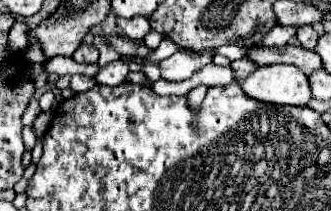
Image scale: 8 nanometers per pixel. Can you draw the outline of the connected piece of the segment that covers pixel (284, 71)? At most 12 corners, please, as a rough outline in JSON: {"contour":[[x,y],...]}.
{"contour":[[289,64],[257,68],[241,82],[253,100],[307,106],[307,76]]}

